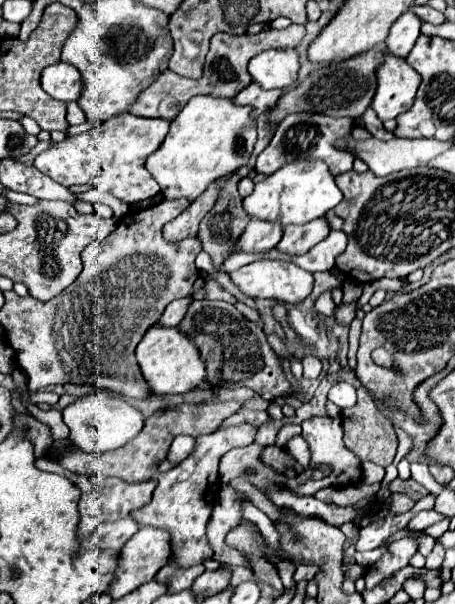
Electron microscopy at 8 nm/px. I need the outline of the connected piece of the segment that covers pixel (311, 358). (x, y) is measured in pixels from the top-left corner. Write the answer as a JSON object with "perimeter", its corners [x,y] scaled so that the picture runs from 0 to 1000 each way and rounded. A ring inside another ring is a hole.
{"perimeter":[[[670,586],[662,599],[670,627],[688,629],[701,623],[708,613],[708,601],[701,593],[688,586]]]}

